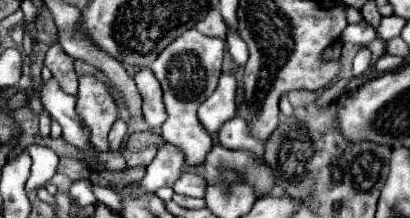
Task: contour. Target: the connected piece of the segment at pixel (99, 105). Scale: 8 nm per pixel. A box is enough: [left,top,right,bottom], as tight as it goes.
[76,75,120,151]

